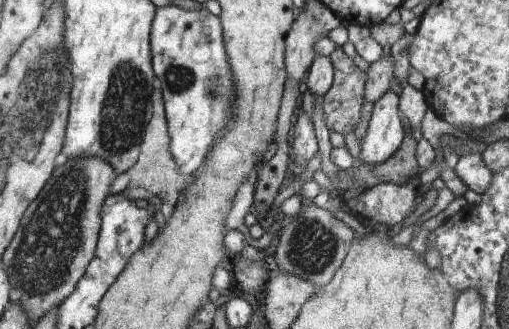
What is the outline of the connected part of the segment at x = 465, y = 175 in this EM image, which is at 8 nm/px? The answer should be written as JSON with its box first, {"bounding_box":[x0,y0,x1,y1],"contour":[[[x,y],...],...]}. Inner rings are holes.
{"bounding_box":[454,153,493,195],"contour":[[[482,153],[462,154],[454,166],[454,173],[467,189],[482,195],[493,180],[493,173],[483,164]]]}

